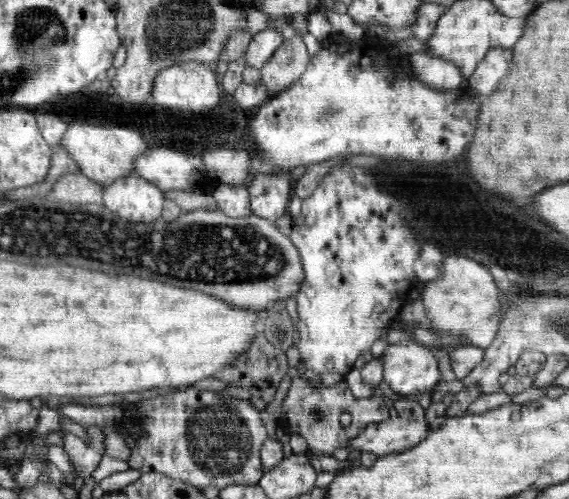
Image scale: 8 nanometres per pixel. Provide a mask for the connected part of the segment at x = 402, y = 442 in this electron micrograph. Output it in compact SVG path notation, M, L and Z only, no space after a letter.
M395 414L387 421L370 424L354 438L350 438L352 449L391 455L418 445L430 433L430 424L426 419L403 419Z

